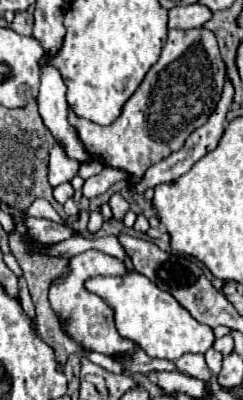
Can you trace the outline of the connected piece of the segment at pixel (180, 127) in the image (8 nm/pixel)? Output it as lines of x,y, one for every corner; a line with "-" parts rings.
205,28
169,30
159,60
149,68
145,80
113,124
99,126
77,118
73,112
69,112
69,122
93,160
125,170
131,176
141,176
149,166
183,148
187,136
209,120
221,98
223,84
225,64
221,62
213,32

